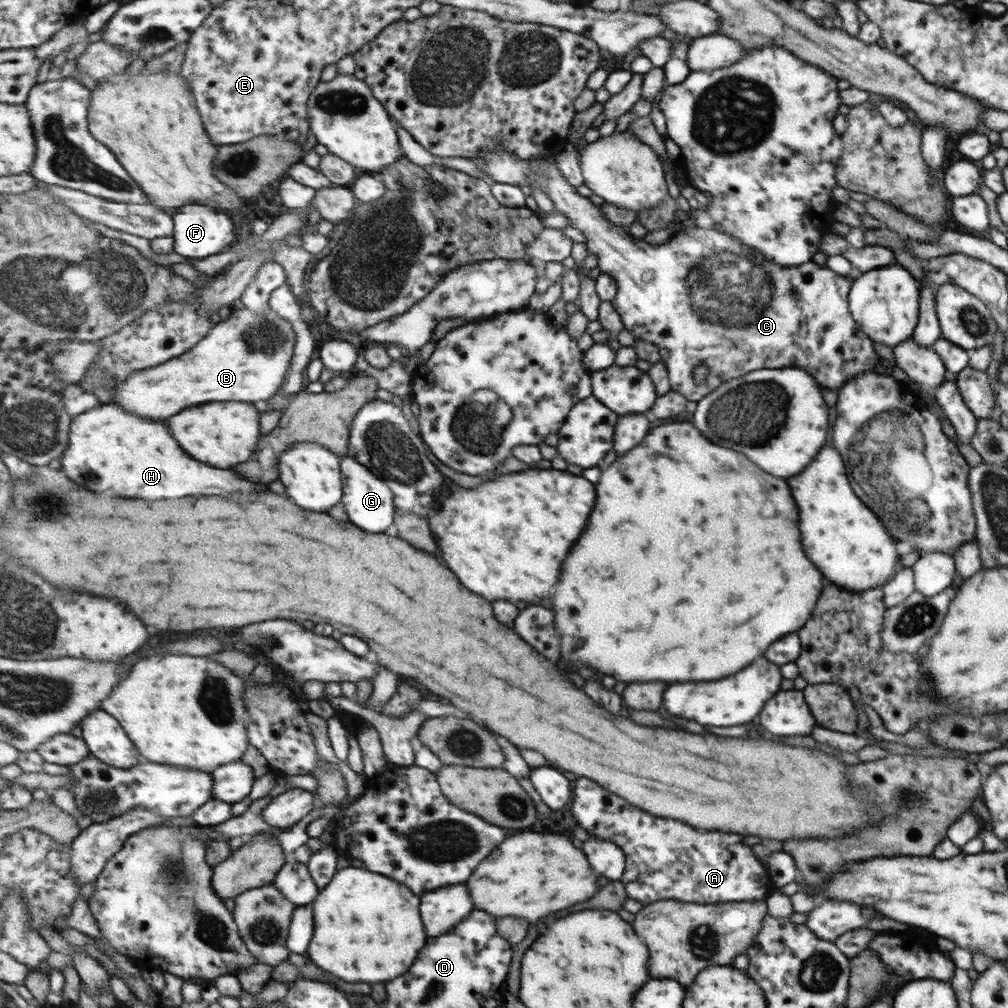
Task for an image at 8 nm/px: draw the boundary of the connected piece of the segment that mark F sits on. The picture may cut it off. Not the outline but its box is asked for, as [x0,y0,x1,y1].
[173,204,235,259]

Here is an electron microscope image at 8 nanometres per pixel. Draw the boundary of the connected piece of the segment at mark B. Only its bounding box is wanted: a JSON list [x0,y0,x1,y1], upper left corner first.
[113,308,297,420]

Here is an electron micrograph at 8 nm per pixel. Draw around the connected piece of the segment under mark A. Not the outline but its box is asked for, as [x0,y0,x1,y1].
[571,778,774,903]

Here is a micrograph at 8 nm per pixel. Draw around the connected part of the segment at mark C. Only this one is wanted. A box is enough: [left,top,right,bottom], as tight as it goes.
[477,149,881,402]

